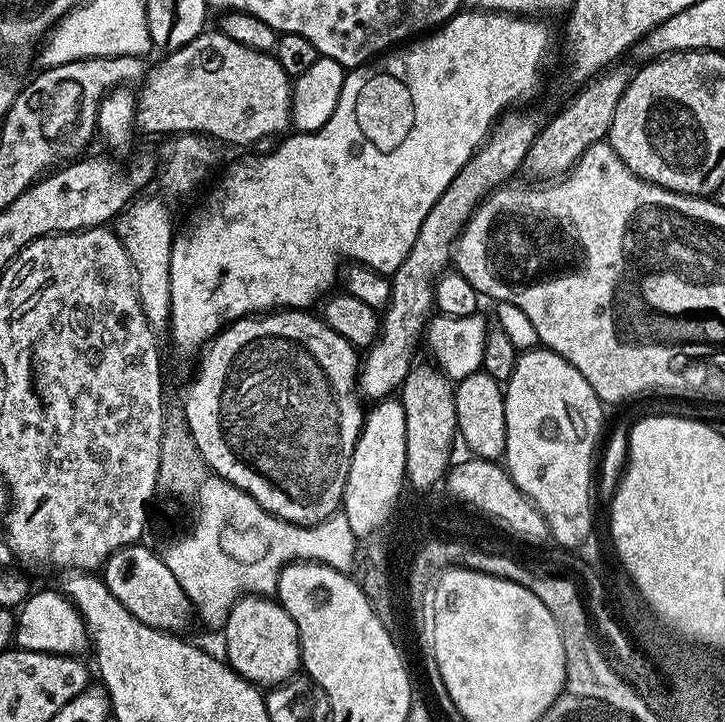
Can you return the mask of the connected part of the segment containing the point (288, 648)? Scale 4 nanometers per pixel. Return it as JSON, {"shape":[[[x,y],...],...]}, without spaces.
{"shape":[[[245,594],[233,604],[228,612],[228,618],[224,622],[222,629],[224,635],[224,648],[228,651],[226,663],[228,667],[235,670],[243,680],[249,680],[251,684],[257,686],[279,686],[291,681],[292,676],[302,668],[300,658],[300,635],[296,629],[294,618],[275,599],[267,596],[257,596],[255,594]]]}

